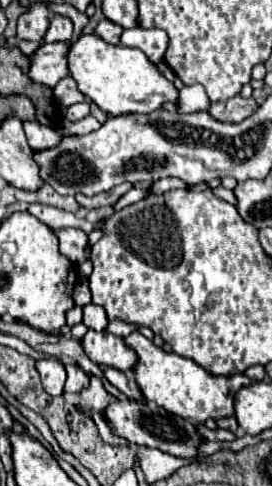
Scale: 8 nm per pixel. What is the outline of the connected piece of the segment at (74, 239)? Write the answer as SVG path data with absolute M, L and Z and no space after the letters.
M60 229L56 231L56 237L60 241L60 251L76 265L82 265L90 253L86 251L86 243L88 243L88 235L80 229Z

